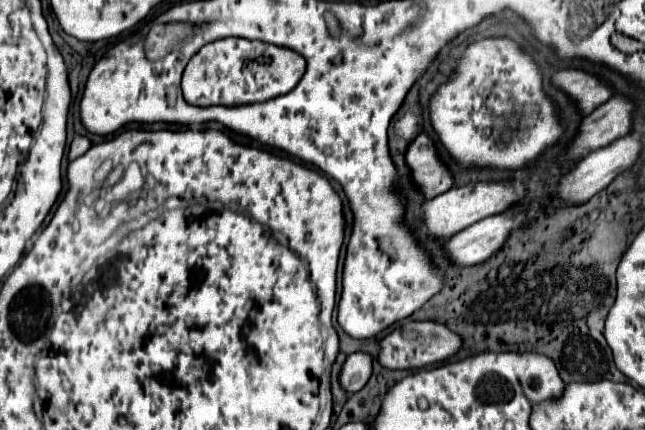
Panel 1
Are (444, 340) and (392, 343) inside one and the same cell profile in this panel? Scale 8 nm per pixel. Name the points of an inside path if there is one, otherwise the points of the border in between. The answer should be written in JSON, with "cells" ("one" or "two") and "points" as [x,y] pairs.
{"cells":"one","points":[[418,343]]}

